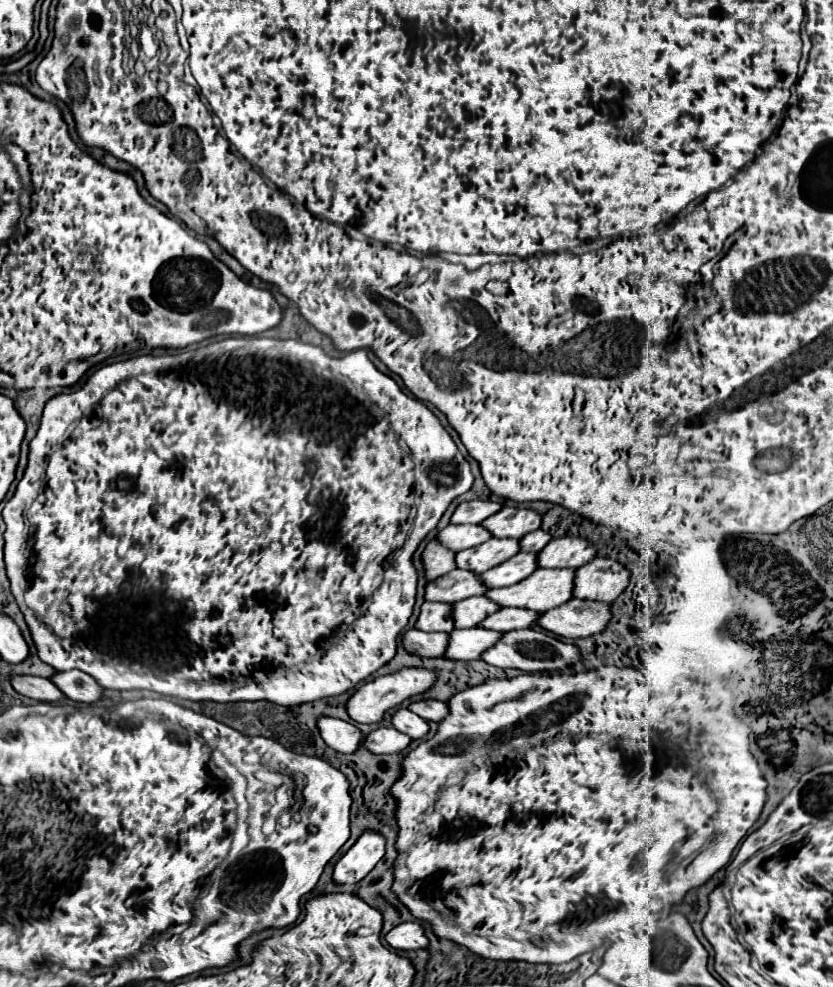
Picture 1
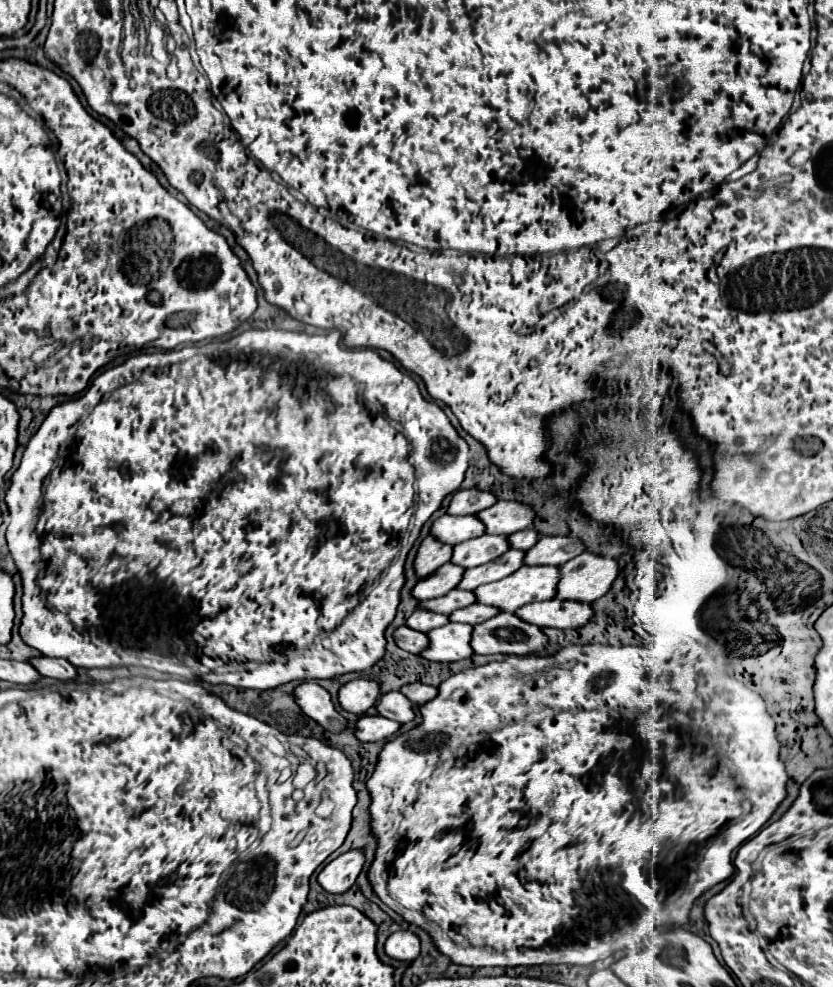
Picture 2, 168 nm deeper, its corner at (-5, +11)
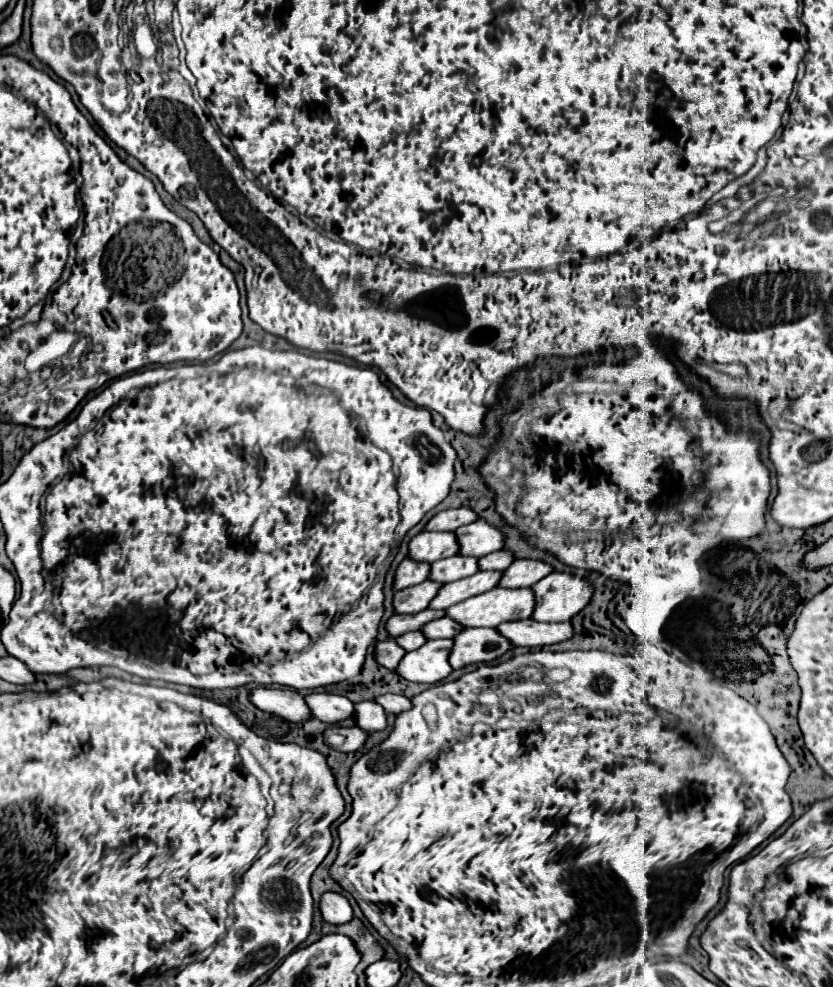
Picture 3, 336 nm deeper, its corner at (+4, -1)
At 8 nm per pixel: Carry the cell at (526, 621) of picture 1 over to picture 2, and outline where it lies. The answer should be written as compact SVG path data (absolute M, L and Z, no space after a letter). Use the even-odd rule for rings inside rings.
M476 602L476 604L472 604L472 608L468 606L468 608L460 608L460 610L452 612L450 620L452 622L466 622L466 624L476 626L476 624L482 624L482 620L488 620L488 618L498 616L498 614L500 614L498 608L492 608L492 606Z

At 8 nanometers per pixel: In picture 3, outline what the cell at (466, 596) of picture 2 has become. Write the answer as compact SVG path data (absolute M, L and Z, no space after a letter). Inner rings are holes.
M427 608L427 612L419 612L415 616L403 616L403 614L393 614L387 624L385 624L385 630L389 634L389 638L397 638L399 634L405 634L405 632L411 632L411 630L419 630L423 624L435 620L435 618L441 618L445 616L443 612L439 610L431 610Z

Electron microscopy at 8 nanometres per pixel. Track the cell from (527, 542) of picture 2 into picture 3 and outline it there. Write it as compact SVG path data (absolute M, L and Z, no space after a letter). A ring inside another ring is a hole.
M499 550L499 552L491 552L483 558L479 558L479 570L499 570L503 572L515 558L511 556L511 552Z

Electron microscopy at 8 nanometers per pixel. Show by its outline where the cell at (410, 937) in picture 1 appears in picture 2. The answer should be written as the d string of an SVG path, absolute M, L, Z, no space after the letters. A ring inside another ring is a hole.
M398 930L386 940L386 954L412 962L420 954L420 938L410 930Z

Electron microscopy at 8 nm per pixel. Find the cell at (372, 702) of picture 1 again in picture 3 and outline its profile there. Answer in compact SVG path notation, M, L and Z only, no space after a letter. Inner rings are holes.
M323 692L323 694L307 694L303 700L307 702L311 718L321 720L325 724L335 724L353 716L353 702L349 702L345 696Z

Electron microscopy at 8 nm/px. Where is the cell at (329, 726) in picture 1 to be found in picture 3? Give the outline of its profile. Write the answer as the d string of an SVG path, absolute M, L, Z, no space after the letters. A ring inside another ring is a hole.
M253 688L249 694L249 702L263 712L277 714L289 722L305 722L311 718L309 708L295 690L279 690L279 688Z

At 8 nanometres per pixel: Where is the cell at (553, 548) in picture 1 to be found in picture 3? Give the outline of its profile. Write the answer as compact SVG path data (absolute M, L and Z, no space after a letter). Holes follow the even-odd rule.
M515 560L501 576L501 588L529 588L537 580L545 578L551 572L551 566L539 560Z

